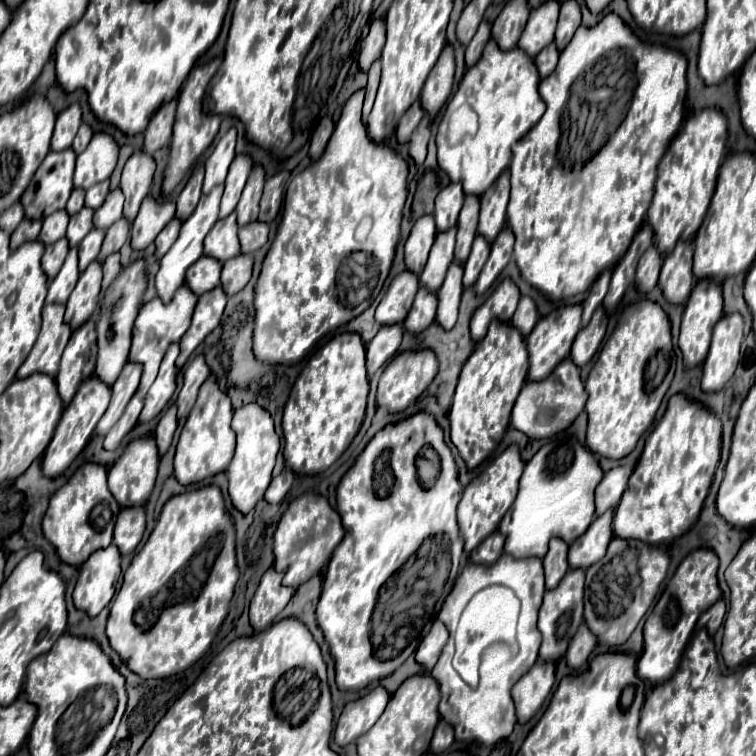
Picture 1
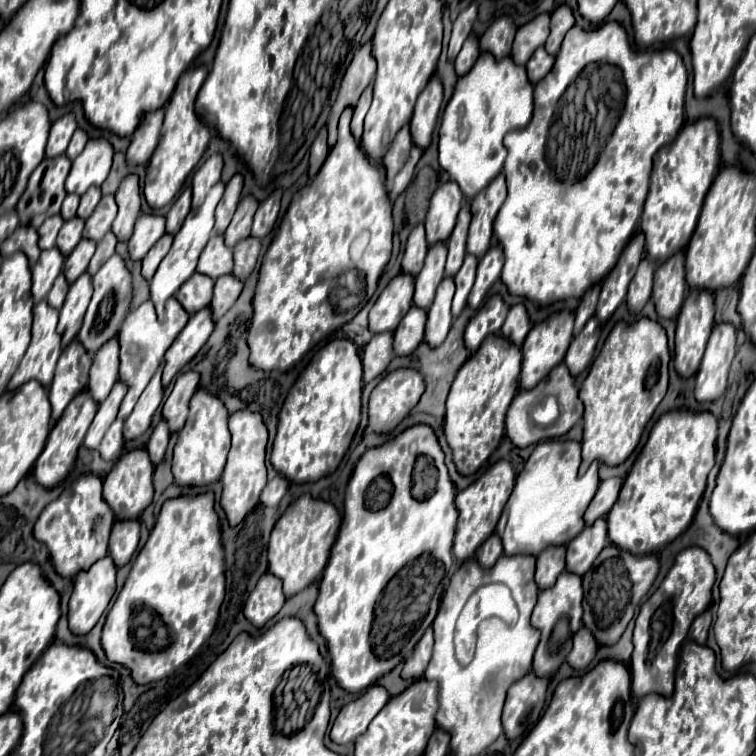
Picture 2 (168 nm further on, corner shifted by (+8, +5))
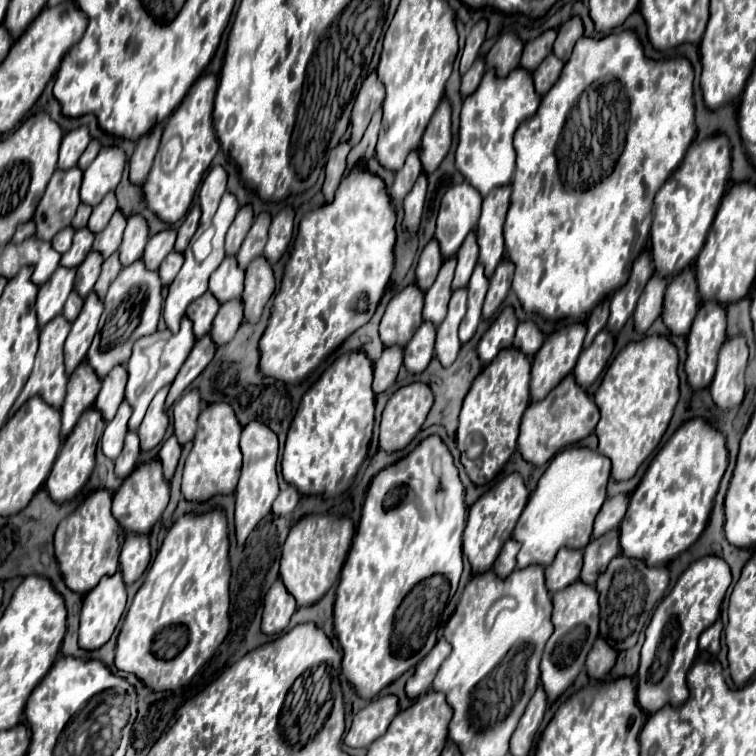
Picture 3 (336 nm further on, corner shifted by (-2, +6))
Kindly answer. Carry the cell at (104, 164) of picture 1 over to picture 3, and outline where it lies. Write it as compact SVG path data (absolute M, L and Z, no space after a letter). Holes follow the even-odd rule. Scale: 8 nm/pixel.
M118 146L102 148L96 160L84 172L80 190L82 202L88 206L96 206L108 192L114 192L122 178L124 164L126 164L126 154L122 148Z

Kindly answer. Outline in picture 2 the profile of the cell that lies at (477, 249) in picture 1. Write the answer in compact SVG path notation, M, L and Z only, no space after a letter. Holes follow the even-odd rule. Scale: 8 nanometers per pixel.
M466 253L460 271L454 275L454 281L456 281L456 295L454 295L454 301L452 301L452 315L454 317L458 317L460 311L464 309L464 305L466 305L466 297L468 297L472 285L474 285L476 265L478 265L476 255Z

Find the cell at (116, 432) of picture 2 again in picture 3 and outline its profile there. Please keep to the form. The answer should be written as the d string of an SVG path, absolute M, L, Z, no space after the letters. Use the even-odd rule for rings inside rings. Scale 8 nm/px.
M128 432L126 436L126 444L122 454L116 460L116 476L118 478L126 478L132 474L132 470L138 464L138 456L140 456L140 446L138 446L138 434L136 432Z

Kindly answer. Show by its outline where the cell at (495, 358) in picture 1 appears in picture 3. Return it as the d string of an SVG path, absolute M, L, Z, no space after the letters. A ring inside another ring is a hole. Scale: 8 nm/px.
M518 348L502 350L474 380L460 412L460 426L456 440L466 474L476 486L492 482L494 476L514 454L520 432L518 430L520 420L530 404L528 384L530 384L530 358L522 354Z

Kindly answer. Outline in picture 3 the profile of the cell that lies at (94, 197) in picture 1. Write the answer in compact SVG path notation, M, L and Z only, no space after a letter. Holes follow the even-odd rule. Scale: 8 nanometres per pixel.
M110 192L110 194L106 194L106 198L104 198L98 206L94 206L92 216L90 216L90 222L88 222L88 230L94 232L94 234L102 232L102 230L108 226L110 218L112 218L112 214L114 214L116 210L118 210L116 196L114 196L114 192Z

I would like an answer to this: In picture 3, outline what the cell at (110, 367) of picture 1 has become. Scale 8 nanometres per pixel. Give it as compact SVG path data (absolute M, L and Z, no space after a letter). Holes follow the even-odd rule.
M116 366L104 380L102 380L102 390L96 398L94 408L102 412L102 418L106 422L110 422L110 418L114 418L118 406L124 400L124 388L126 388L126 380L128 380L128 372L124 366Z

